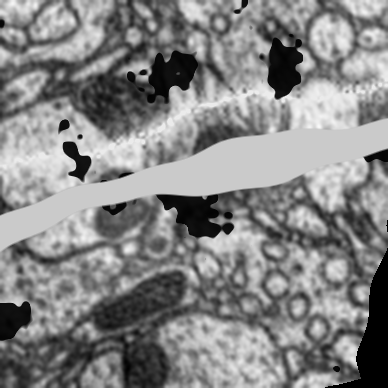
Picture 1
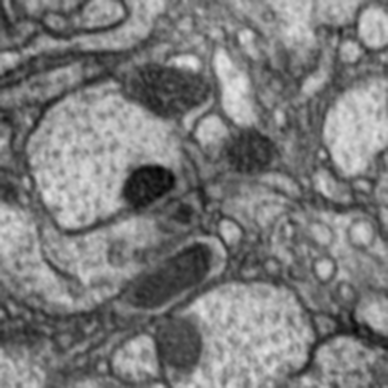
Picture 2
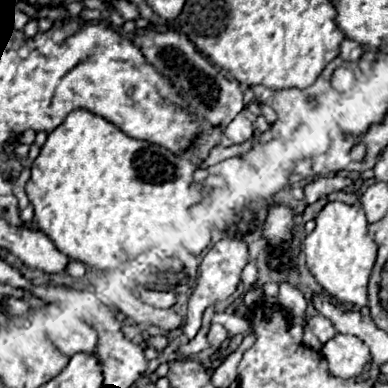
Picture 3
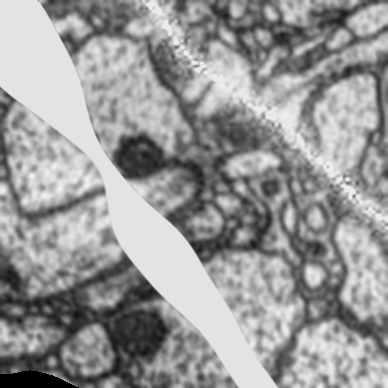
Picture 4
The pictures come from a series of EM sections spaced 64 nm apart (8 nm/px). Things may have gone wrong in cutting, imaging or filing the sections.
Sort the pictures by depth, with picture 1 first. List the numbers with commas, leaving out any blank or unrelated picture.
1, 2, 3, 4

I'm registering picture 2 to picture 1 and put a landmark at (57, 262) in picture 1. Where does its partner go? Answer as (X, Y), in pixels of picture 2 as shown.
(82, 235)

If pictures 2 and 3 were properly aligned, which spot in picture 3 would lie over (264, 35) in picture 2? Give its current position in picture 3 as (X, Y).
(236, 336)

